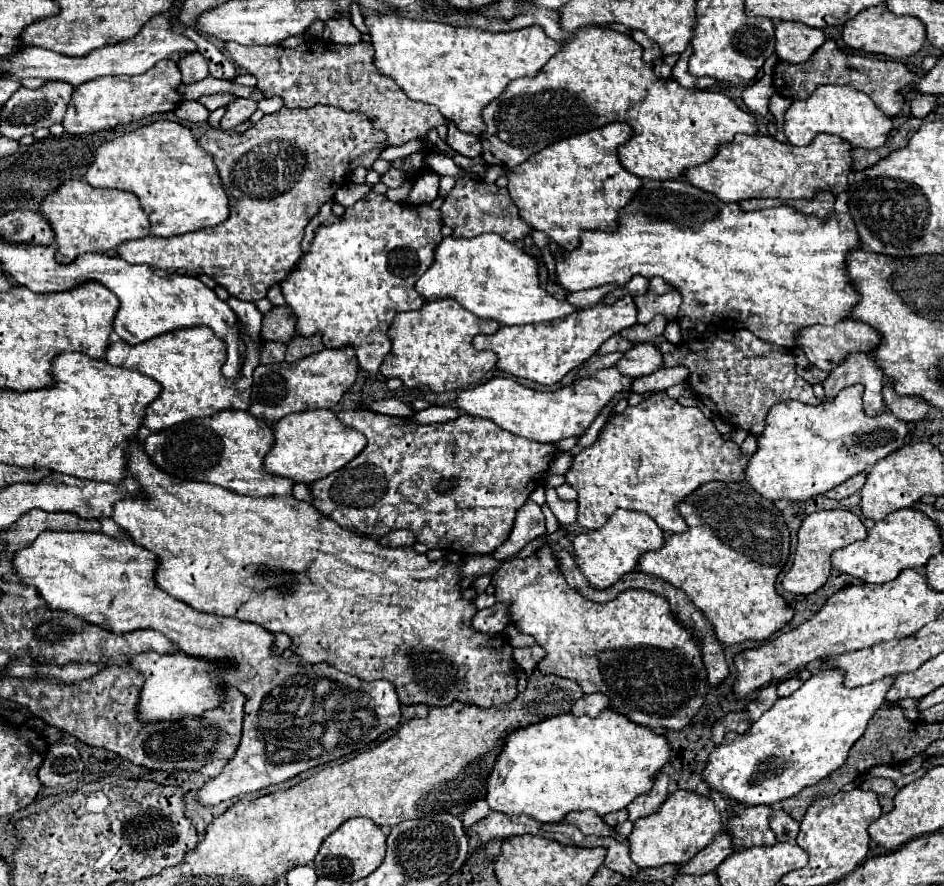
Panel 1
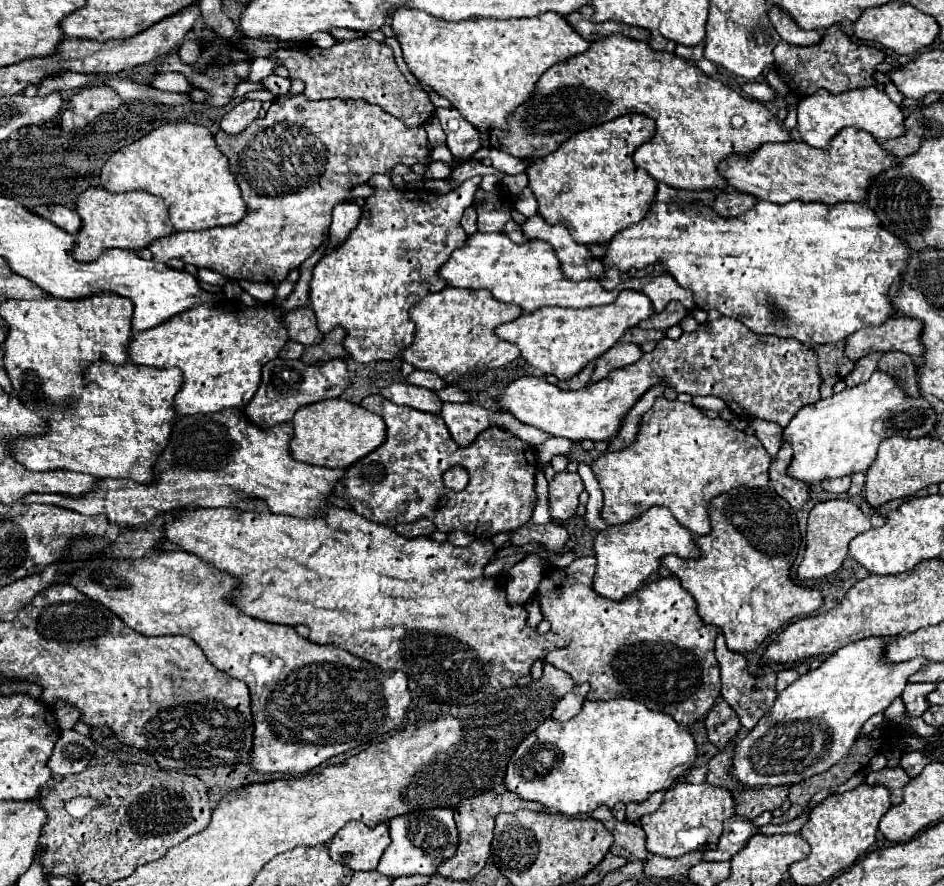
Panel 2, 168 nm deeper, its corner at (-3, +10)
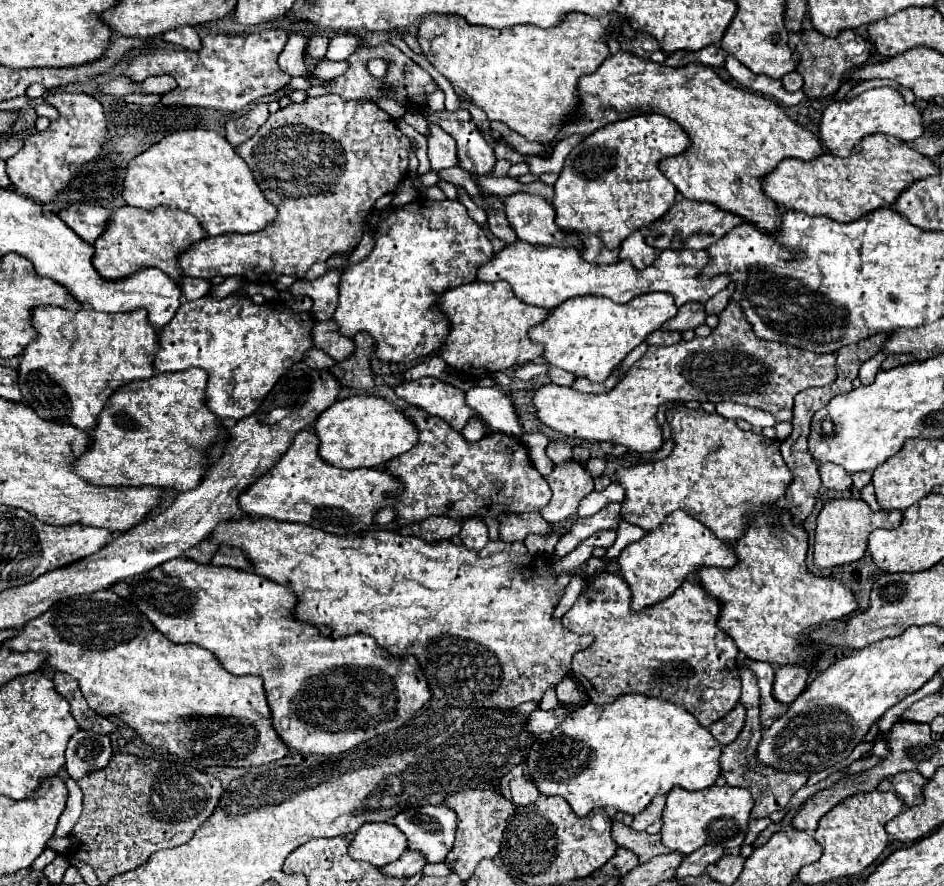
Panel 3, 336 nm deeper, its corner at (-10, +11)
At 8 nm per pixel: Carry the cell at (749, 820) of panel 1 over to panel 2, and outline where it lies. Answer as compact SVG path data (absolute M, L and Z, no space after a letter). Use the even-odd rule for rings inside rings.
M732 818L728 829L722 833L720 841L716 847L710 847L704 853L706 861L728 861L734 853L738 853L742 847L745 847L750 838L760 829L754 825L754 821L747 818Z

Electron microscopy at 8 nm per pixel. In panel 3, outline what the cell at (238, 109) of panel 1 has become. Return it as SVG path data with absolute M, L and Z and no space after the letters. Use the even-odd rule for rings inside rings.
M257 104L253 110L249 110L247 114L243 114L241 118L229 120L225 126L225 138L239 146L243 142L247 142L251 136L255 136L255 132L267 122L269 118L269 110L265 104Z

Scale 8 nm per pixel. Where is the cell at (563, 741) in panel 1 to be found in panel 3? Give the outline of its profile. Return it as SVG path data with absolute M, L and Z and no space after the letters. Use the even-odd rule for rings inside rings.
M623 694L623 696L619 696L619 700L615 700L613 704L607 704L607 706L599 706L599 704L589 702L581 710L569 714L555 730L539 736L537 742L529 748L527 774L531 776L533 784L539 788L541 794L545 794L545 796L563 796L571 804L571 808L575 810L577 816L587 816L593 808L605 808L609 812L627 812L627 814L635 816L635 814L643 812L657 794L667 794L673 786L681 786L681 788L687 788L687 790L703 790L707 786L713 786L715 780L721 774L721 764L719 764L721 752L723 752L723 746L711 736L711 732L707 728L703 728L697 722L697 718L687 708L675 706L673 702L667 702L663 698L651 698L651 696L645 696L645 694Z

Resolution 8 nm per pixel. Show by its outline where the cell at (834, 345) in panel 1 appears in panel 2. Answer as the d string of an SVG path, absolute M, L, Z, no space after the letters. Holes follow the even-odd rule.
M888 317L878 327L864 327L844 339L844 353L848 359L858 361L860 357L874 351L904 351L910 357L922 355L920 345L920 321L908 317Z

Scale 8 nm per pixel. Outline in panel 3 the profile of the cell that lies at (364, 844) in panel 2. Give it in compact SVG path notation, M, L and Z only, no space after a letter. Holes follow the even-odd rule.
M391 822L365 824L355 832L349 848L349 856L355 860L371 862L373 866L385 866L395 862L407 850L405 834Z

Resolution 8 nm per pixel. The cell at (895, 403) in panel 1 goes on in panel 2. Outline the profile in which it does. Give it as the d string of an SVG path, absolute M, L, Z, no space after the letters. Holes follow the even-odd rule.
M900 351L886 353L886 355L880 359L878 369L880 369L882 373L890 375L890 377L896 377L896 381L904 387L904 393L906 393L908 397L920 397L916 367L914 367L910 355L900 353Z

